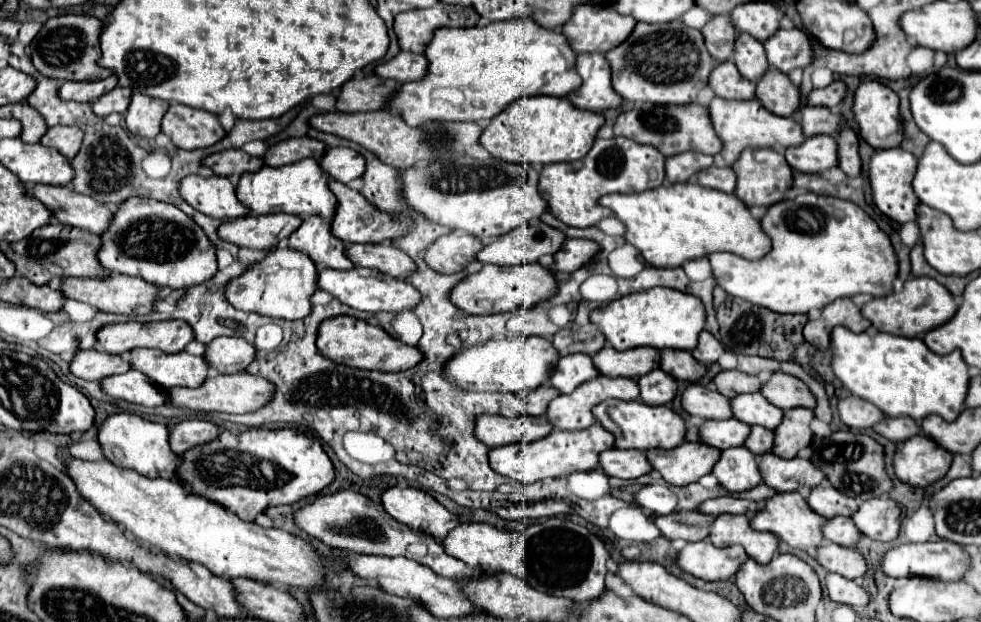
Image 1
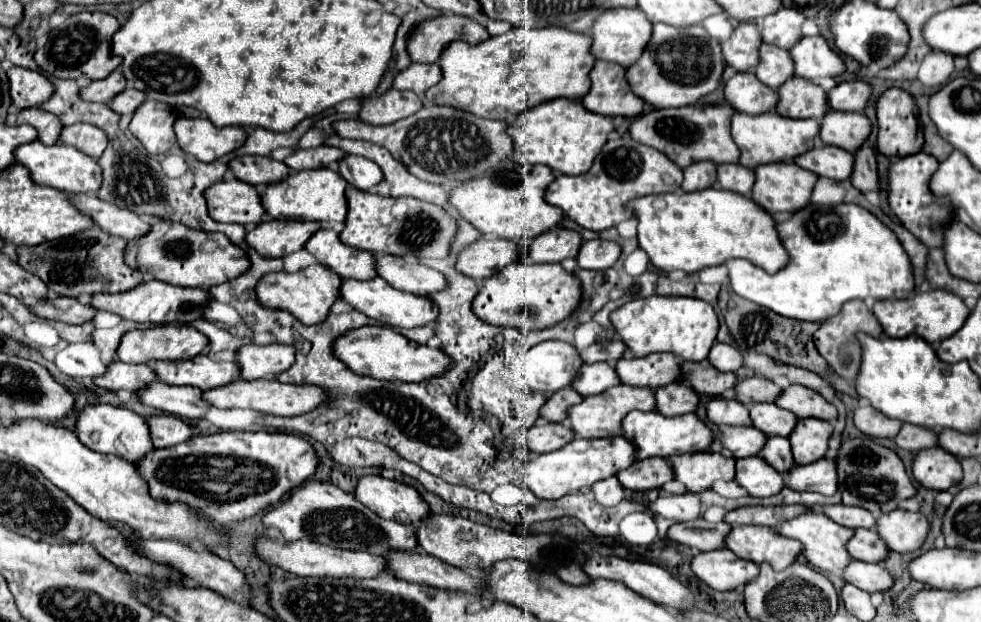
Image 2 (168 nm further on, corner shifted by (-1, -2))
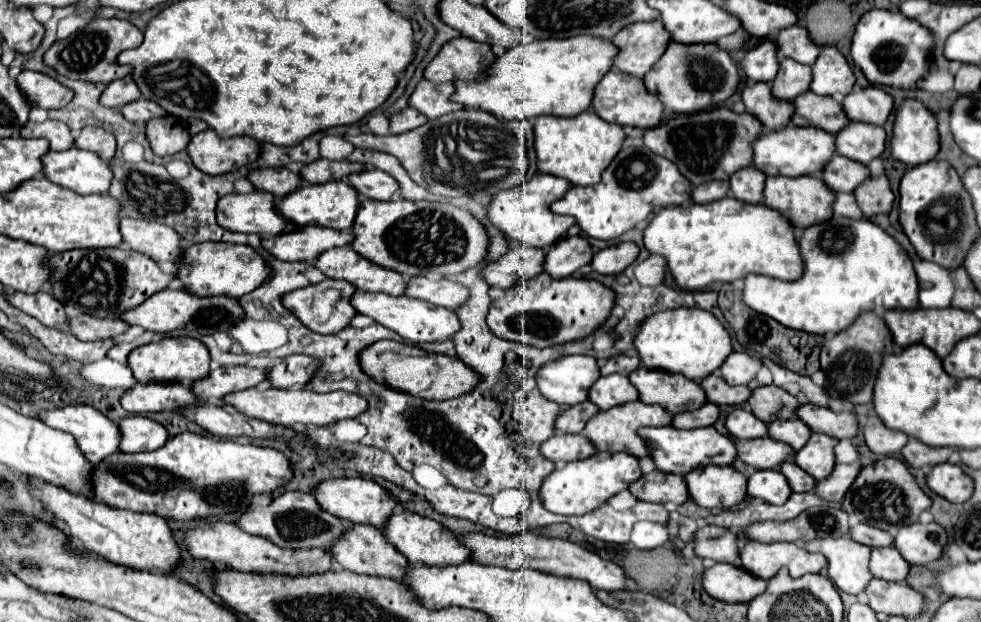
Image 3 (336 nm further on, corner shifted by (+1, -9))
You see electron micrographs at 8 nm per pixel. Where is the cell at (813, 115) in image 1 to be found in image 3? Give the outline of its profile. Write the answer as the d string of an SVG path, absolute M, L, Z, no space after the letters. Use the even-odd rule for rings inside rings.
M850 122L836 134L836 152L860 164L868 164L884 152L884 142L886 132L882 126Z

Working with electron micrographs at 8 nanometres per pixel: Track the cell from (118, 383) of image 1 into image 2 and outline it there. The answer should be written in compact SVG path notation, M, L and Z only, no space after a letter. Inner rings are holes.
M156 381L138 393L142 403L176 415L180 419L204 419L210 411L208 401L202 399L202 391L196 387L176 387Z

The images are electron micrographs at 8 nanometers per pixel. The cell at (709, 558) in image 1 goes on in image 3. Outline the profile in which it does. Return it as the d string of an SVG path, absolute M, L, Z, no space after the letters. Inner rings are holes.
M716 562L702 574L704 590L722 602L744 602L748 604L754 596L766 590L766 580L752 576L744 568L734 564Z

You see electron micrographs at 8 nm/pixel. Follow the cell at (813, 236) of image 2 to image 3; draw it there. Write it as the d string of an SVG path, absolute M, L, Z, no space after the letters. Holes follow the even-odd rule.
M832 216L822 224L808 226L802 238L798 240L798 248L804 260L804 274L798 280L786 282L760 274L748 274L744 278L744 290L742 290L742 300L752 310L774 318L786 328L824 336L848 328L858 316L858 312L874 310L876 304L882 304L886 310L890 308L910 310L918 306L918 278L912 268L912 260L890 234L886 234L880 226L876 226L866 218L852 220L844 216Z

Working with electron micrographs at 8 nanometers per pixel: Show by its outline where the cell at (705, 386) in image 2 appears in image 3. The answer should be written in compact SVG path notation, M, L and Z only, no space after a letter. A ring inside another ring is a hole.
M718 374L706 376L700 382L700 386L704 388L706 398L712 404L718 404L718 406L738 406L738 404L746 402L748 396L750 396L750 388L748 386L730 386Z

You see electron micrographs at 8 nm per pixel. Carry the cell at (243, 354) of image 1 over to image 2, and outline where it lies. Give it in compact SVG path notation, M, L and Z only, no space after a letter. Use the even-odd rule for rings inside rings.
M244 345L238 349L238 363L240 363L240 375L242 379L262 379L262 377L274 377L292 367L292 361L296 361L296 349L294 345Z

